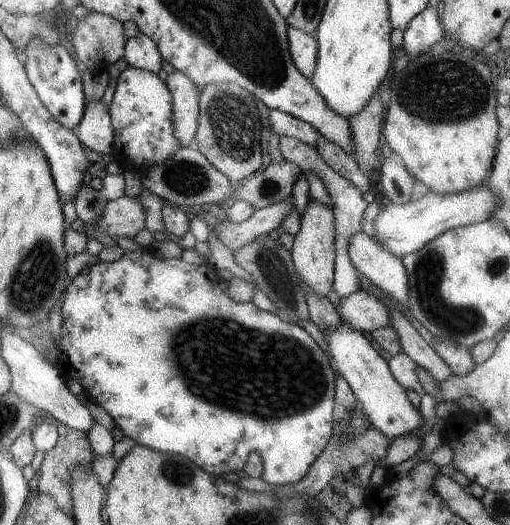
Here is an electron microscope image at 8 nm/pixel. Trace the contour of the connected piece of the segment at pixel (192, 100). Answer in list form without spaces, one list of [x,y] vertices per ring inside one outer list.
[[[174,70],[165,80],[173,95],[173,126],[182,147],[194,146],[194,134],[198,127],[198,87],[187,75]]]

